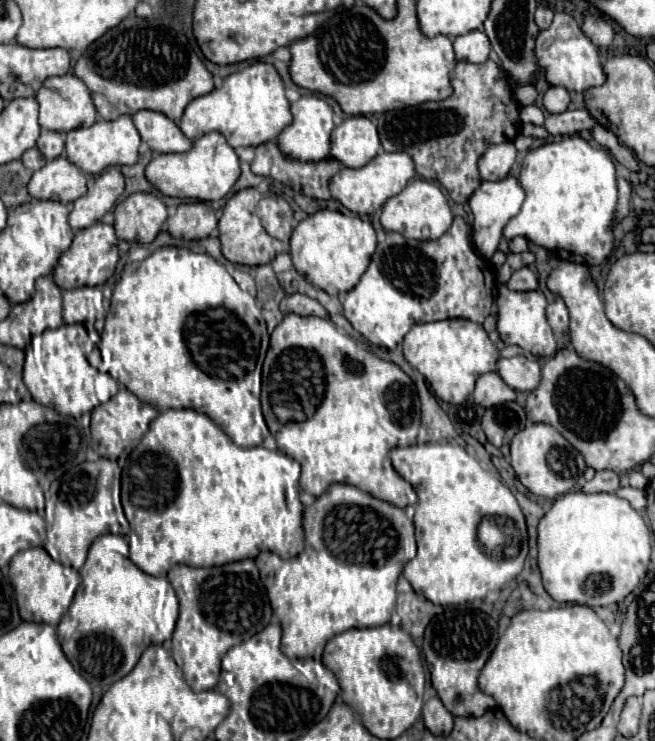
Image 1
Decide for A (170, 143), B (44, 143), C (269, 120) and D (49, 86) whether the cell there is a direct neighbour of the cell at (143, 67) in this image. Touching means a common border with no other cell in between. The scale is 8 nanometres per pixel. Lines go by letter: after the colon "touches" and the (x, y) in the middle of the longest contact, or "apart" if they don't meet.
A: touches (156, 111)
B: apart
C: touches (194, 99)
D: touches (86, 86)

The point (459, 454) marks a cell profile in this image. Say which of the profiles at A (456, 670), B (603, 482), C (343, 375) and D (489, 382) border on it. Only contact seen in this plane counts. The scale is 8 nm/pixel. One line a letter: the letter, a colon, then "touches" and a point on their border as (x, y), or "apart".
A: touches (454, 604)
B: apart
C: touches (401, 476)
D: apart

